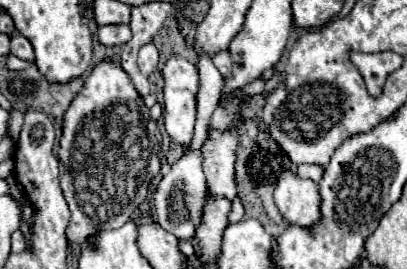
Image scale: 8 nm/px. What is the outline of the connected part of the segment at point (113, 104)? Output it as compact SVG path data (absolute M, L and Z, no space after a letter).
M102 59L86 77L82 91L64 113L64 133L58 159L60 185L72 211L72 221L66 231L68 241L82 243L104 229L104 225L114 225L114 229L118 229L136 213L138 205L146 199L150 181L160 171L160 139L158 125L150 117L150 109L134 89L128 73L114 59Z

